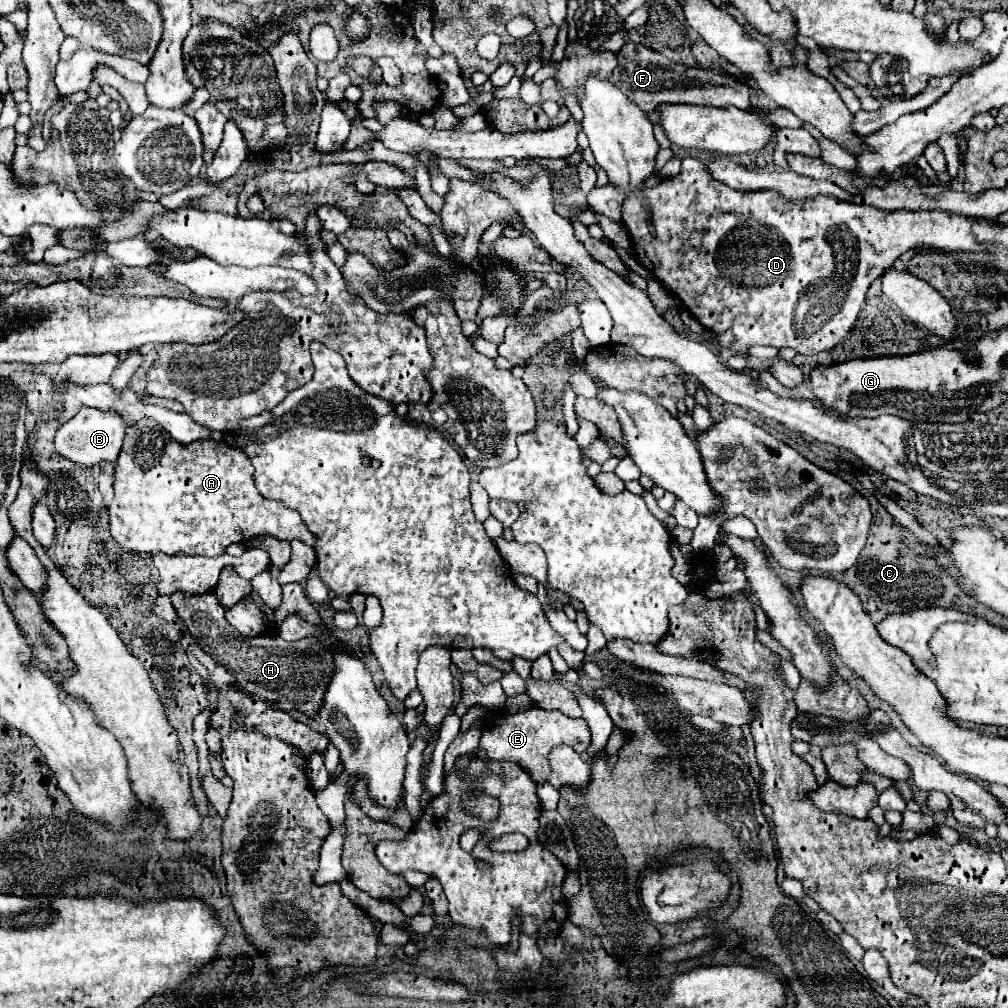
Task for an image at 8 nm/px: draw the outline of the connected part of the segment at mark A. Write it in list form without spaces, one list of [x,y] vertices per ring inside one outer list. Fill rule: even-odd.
[[[142,420],[126,428],[124,446],[116,460],[114,500],[108,504],[108,516],[112,538],[122,548],[132,552],[164,552],[170,556],[176,552],[186,552],[192,556],[214,558],[224,554],[226,546],[234,542],[244,544],[258,536],[272,536],[288,542],[302,540],[308,546],[316,544],[308,528],[304,528],[300,514],[290,512],[290,508],[284,508],[284,504],[276,504],[276,500],[262,498],[260,492],[256,492],[252,480],[252,462],[238,448],[214,440],[182,446],[172,440],[166,430],[154,424],[154,420]]]

